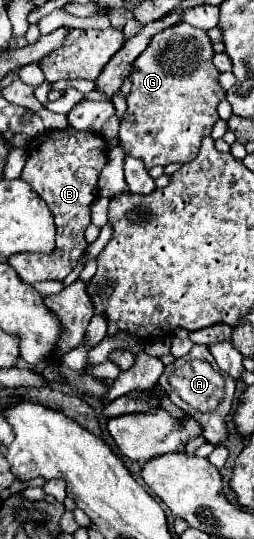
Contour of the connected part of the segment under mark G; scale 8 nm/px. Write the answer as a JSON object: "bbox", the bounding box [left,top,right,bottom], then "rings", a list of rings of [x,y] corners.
{"bbox":[118,23,226,169],"rings":[[[188,23],[174,25],[170,29],[164,29],[162,33],[154,35],[150,45],[144,49],[144,53],[134,61],[132,65],[132,89],[126,95],[126,115],[120,121],[118,129],[118,141],[120,147],[140,159],[146,169],[152,169],[156,165],[168,165],[168,163],[188,163],[198,155],[202,137],[208,137],[212,131],[212,125],[218,121],[218,101],[226,97],[226,93],[218,85],[218,69],[212,65],[212,45],[206,35],[206,31],[196,29]]]}

